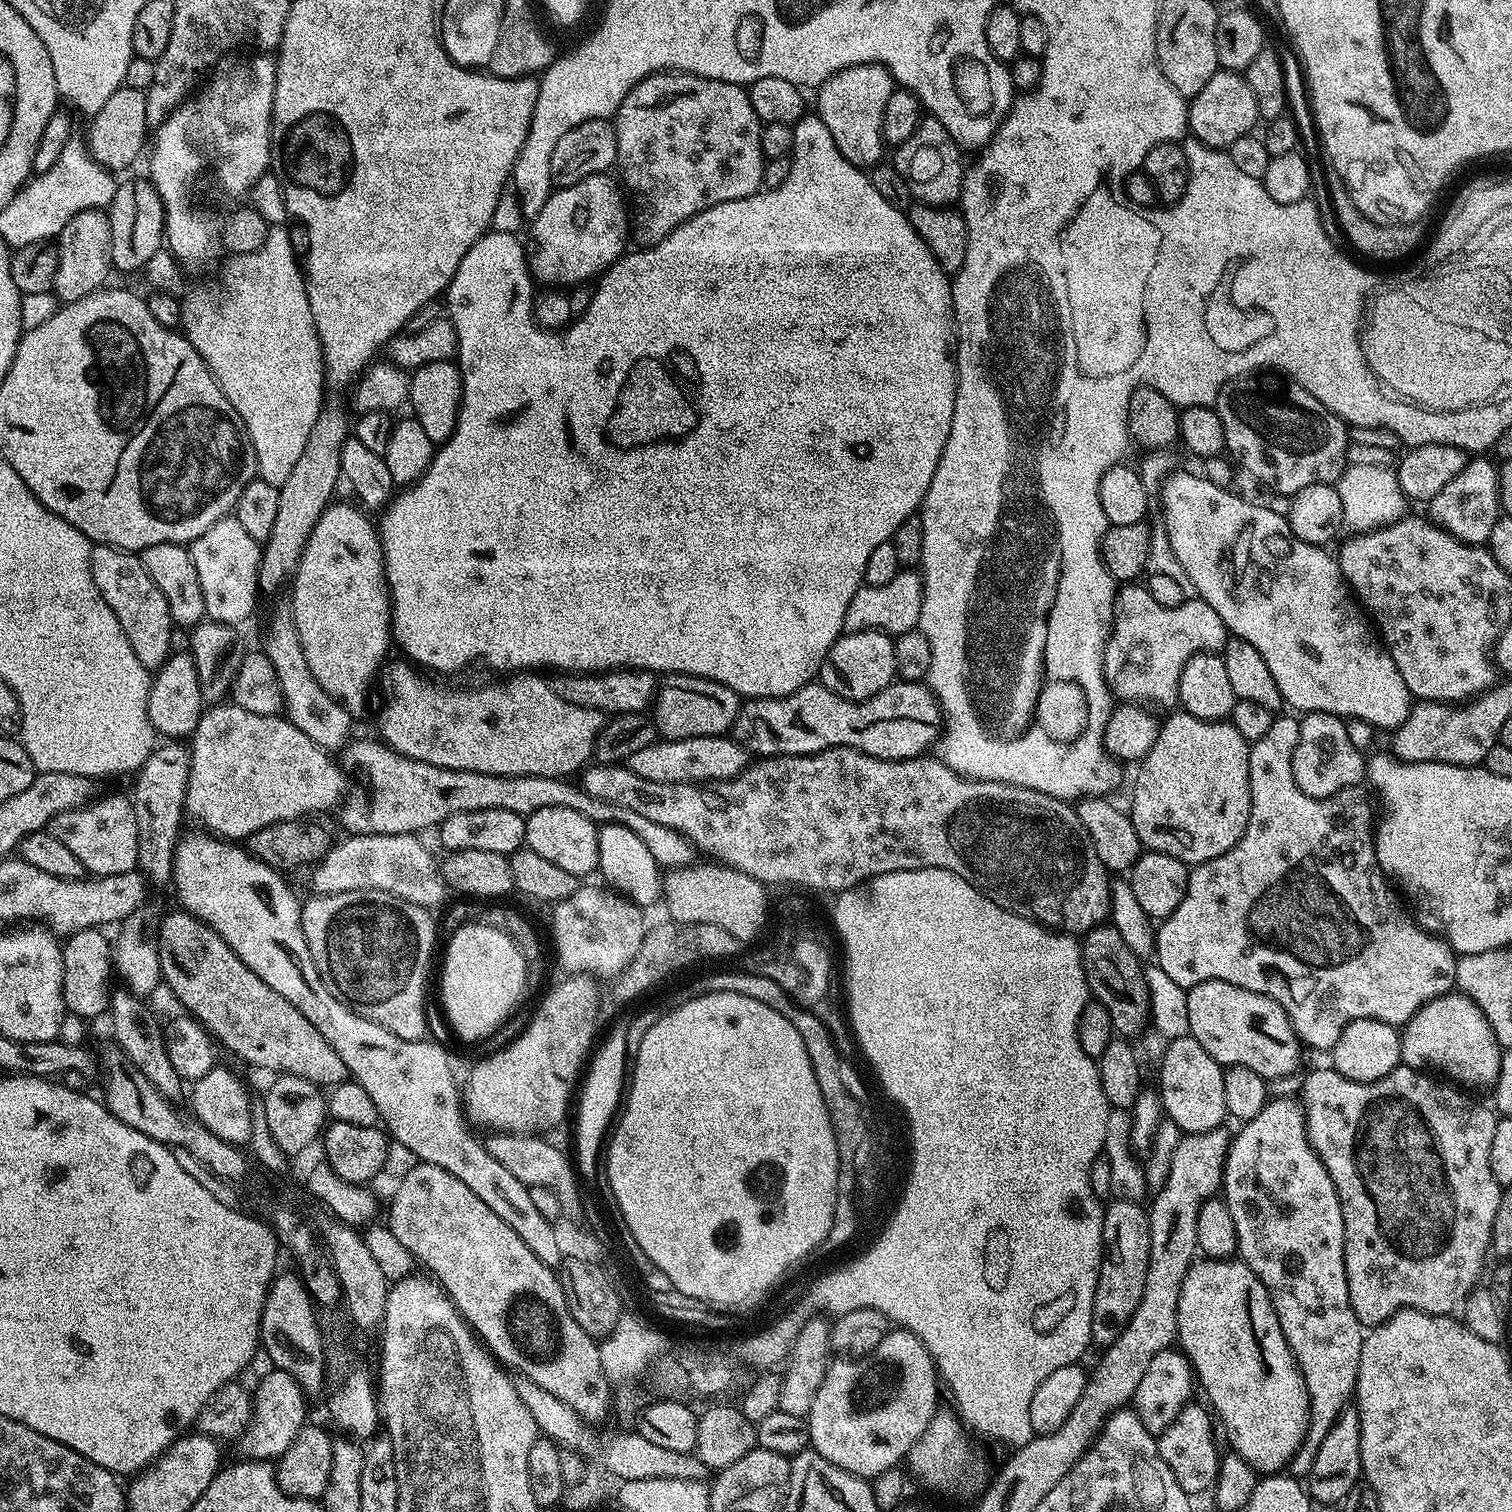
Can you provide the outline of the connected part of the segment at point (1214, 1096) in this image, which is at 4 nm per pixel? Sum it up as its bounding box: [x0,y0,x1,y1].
[1158,1034,1226,1134]

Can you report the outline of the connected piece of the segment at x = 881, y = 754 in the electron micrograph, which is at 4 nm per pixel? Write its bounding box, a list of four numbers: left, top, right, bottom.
[730,682,942,760]

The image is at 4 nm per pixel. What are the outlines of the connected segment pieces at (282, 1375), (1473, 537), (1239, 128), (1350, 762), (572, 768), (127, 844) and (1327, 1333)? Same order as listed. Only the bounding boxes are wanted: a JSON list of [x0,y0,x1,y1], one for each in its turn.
[[238,1368,306,1462],[1427,458,1502,546],[1188,70,1258,150],[1292,712,1366,800],[379,659,606,778],[47,795,137,876],[1222,1099,1366,1446]]

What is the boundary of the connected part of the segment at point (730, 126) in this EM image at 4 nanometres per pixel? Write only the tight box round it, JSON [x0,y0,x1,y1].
[614,74,766,249]

